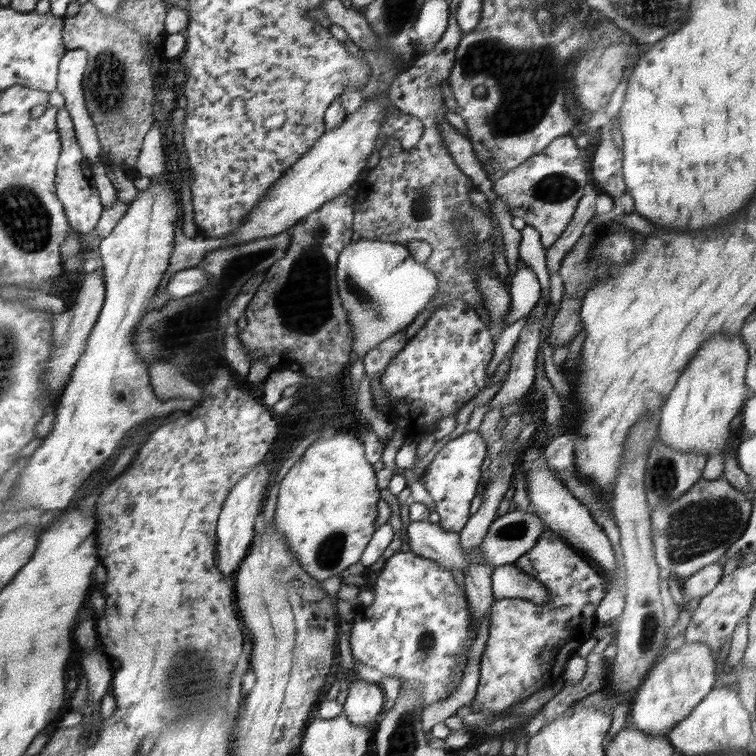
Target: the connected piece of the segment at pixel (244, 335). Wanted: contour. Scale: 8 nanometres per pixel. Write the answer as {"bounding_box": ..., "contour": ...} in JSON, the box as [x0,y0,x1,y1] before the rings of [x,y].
{"bounding_box":[238,193,356,379],"contour":[[[348,193],[339,194],[286,230],[291,234],[291,245],[287,253],[266,270],[265,284],[246,307],[246,327],[238,330],[238,337],[252,359],[251,365],[264,361],[273,372],[291,370],[318,379],[334,376],[346,368],[352,350],[353,328],[337,288],[336,272],[339,254],[352,242],[352,214],[356,209],[352,202]]]}

